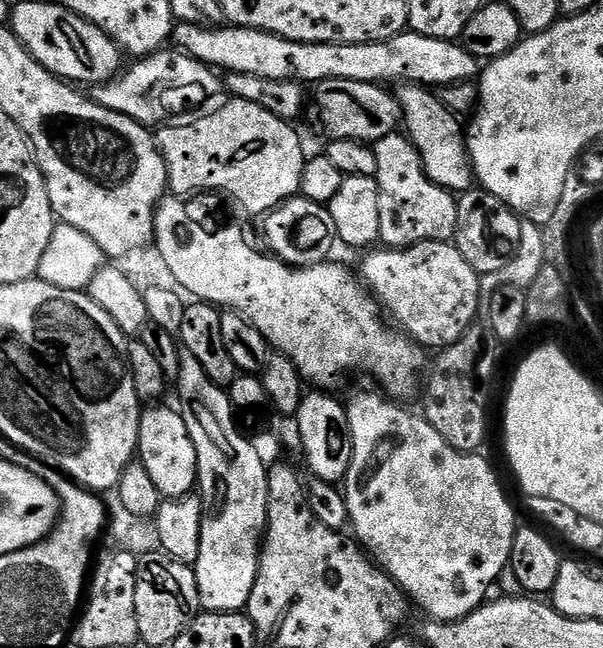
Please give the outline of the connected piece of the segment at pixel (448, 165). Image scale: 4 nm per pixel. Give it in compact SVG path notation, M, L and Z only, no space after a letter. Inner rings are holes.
M404 84L403 86L394 92L394 97L397 103L400 105L400 114L402 117L402 124L408 127L406 129L406 135L408 140L412 144L421 167L424 169L425 175L430 180L435 182L438 187L444 188L446 191L459 194L461 192L469 191L473 187L474 177L470 171L469 165L466 163L466 152L462 147L462 124L458 121L457 113L453 112L451 107L444 106L443 102L435 96L435 91L429 90L427 87L419 84Z

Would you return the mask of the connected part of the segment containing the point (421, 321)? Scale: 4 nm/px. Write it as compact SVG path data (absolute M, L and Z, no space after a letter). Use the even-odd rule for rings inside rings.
M431 240L418 242L409 248L380 246L372 251L369 251L367 253L369 256L361 262L358 276L363 287L370 293L371 299L396 319L395 327L424 350L427 348L443 350L460 340L461 334L466 331L467 324L464 323L467 320L477 319L480 311L482 280L466 262L466 258L462 258L455 243L447 240Z

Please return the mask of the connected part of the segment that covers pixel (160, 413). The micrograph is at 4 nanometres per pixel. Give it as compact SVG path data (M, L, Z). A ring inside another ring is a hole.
M175 407L148 408L139 413L136 421L136 456L154 484L154 490L164 500L176 500L196 488L196 451Z

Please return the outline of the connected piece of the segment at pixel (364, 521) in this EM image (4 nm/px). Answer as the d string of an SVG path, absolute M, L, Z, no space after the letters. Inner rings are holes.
M356 388L349 394L348 400L346 399L348 469L342 481L342 491L348 511L348 524L356 531L357 538L355 537L355 539L358 541L359 547L365 553L370 554L371 559L400 585L401 592L415 607L417 604L428 615L428 618L436 622L460 620L461 617L467 616L469 612L485 603L484 587L487 584L495 585L500 577L500 572L509 567L512 539L515 538L518 527L516 512L508 505L508 496L500 489L500 484L496 481L491 466L483 460L483 455L454 450L454 446L450 446L446 442L446 438L442 438L442 434L438 434L438 430L434 430L434 426L430 426L424 421L423 415L416 413L415 416L414 413L399 408L396 405L399 403L385 398L379 391L376 392L371 392L368 388Z

